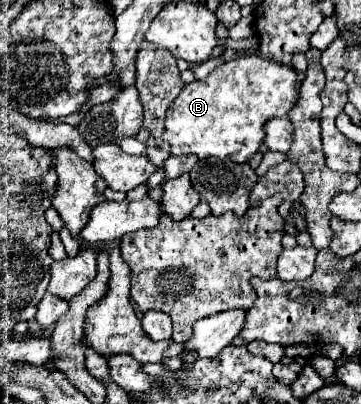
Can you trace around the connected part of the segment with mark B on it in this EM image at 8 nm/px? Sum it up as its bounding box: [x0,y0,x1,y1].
[162,53,298,163]

